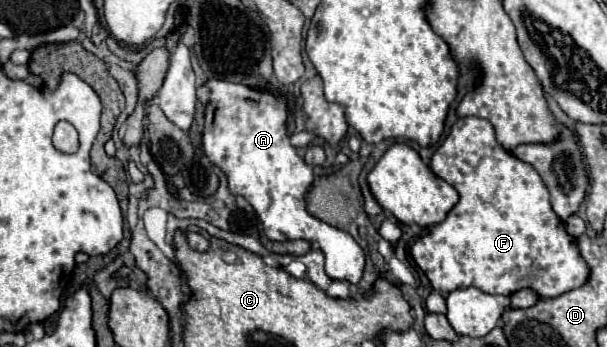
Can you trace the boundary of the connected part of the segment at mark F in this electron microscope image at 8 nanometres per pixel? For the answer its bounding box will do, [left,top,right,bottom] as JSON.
[410,116,590,298]

